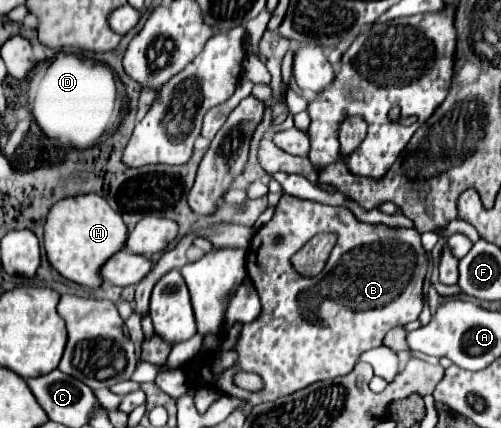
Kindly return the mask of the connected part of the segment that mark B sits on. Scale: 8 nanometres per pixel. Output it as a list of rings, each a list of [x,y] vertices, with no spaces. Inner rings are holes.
[[[282,195],[272,221],[260,227],[254,235],[254,241],[246,253],[246,269],[252,285],[260,295],[262,313],[252,323],[242,325],[234,347],[238,361],[230,369],[224,369],[220,375],[212,375],[216,357],[206,353],[192,359],[184,367],[184,371],[190,387],[212,387],[222,395],[244,399],[250,405],[260,405],[266,401],[276,401],[278,397],[286,397],[316,381],[348,375],[364,351],[382,345],[384,335],[392,327],[416,321],[422,311],[422,283],[428,271],[428,257],[420,245],[420,235],[414,233],[414,229],[394,231],[386,225],[362,223],[348,207],[332,207]],[[318,233],[338,233],[336,249],[330,253],[330,259],[318,277],[298,277],[298,273],[294,273],[294,267],[290,265],[290,257]],[[276,237],[282,237],[282,243],[276,243]],[[240,371],[258,373],[264,379],[264,391],[250,393],[238,389],[232,383],[232,377]]]

